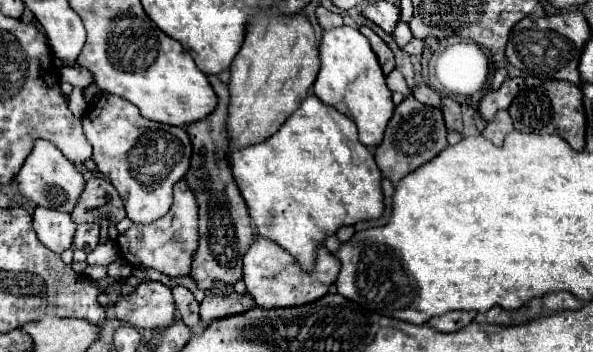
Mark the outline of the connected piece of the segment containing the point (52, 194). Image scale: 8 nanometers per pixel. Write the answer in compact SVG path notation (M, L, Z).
M38 140L36 142L34 150L26 158L22 170L18 172L16 182L20 186L20 192L28 200L32 200L36 206L54 208L54 210L68 212L68 214L76 206L76 200L78 200L78 196L80 196L80 192L84 190L84 184L86 184L86 180L76 170L76 166L48 140Z

